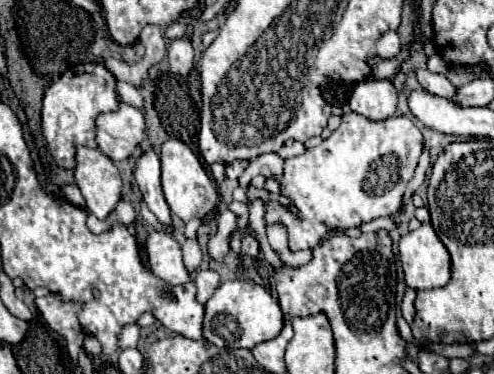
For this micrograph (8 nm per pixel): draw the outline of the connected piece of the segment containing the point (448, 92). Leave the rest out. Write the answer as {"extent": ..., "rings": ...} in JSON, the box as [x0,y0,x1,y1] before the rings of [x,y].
{"extent":[415,69,455,97],"rings":[[[417,69],[415,73],[417,73],[419,85],[427,93],[433,93],[437,97],[453,97],[455,95],[455,87],[451,85],[451,81],[445,75],[437,75],[437,73],[431,73],[427,69]]]}

